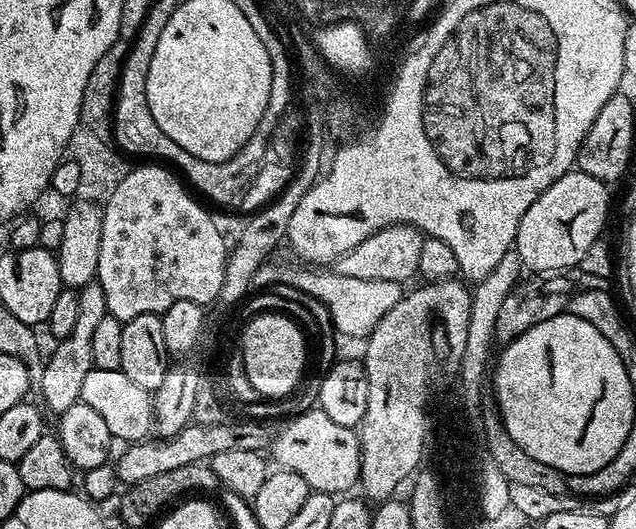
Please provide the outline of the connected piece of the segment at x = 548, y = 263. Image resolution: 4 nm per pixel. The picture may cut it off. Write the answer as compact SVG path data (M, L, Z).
M573 170L558 178L558 182L554 182L542 192L534 206L530 206L526 214L522 214L522 222L518 226L514 251L520 255L521 265L532 274L560 274L565 270L575 269L586 250L590 250L590 246L594 246L594 242L601 239L603 232L600 231L608 220L608 188L605 181Z

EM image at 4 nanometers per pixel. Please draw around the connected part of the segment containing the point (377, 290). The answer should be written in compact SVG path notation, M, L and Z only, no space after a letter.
M273 260L267 261L255 272L253 285L262 286L258 288L270 288L273 287L270 286L272 284L284 284L313 301L318 300L324 304L329 321L339 335L365 339L381 318L398 303L402 295L401 285L394 282L383 282L382 279L363 281L362 278L343 277L331 270L297 265L294 267L290 264L276 264Z

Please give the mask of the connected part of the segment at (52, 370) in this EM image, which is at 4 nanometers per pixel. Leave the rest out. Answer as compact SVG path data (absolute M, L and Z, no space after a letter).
M99 282L87 284L85 288L79 289L79 294L78 319L74 322L70 334L66 334L66 338L57 340L57 348L43 361L43 367L38 372L38 392L40 388L40 396L45 404L43 407L49 413L52 411L54 414L61 414L81 401L82 382L86 382L86 374L90 374L94 362L94 333L102 318L109 316L106 294L102 294Z

